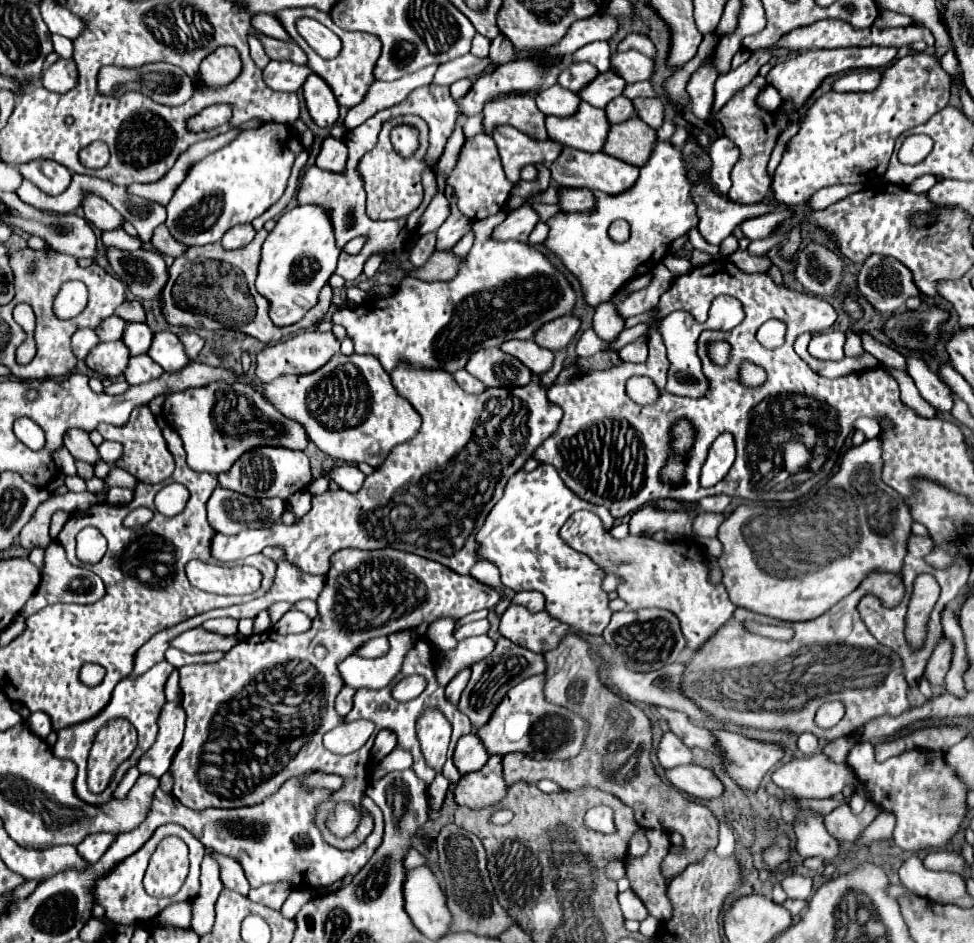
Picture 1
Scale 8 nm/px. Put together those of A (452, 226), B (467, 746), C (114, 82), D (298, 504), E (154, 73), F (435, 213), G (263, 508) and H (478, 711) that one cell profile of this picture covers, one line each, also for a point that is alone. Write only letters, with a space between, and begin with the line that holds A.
A
B
C E
D
F
G
H

